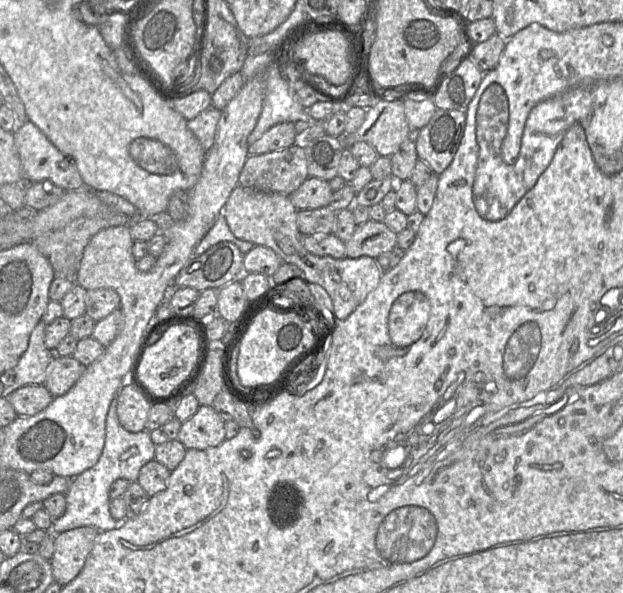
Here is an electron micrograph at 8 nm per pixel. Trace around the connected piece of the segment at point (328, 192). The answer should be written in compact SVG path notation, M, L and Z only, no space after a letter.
M308 177L288 197L297 210L316 209L328 206L333 192L328 181Z

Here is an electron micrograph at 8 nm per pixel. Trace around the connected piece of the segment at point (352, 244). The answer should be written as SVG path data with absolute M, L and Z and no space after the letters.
M368 220L358 224L352 237L344 242L346 257L359 258L369 256L377 258L391 252L397 245L397 234L384 222Z

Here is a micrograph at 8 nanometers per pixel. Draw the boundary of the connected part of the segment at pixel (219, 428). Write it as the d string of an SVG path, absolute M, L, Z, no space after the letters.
M200 405L197 412L182 422L177 439L187 449L206 449L226 439L225 421L211 405Z

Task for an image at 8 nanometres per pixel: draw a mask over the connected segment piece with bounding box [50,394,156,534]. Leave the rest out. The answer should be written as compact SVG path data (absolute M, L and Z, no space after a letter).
M118 394L113 398L106 417L106 439L102 454L97 463L76 476L65 493L65 513L54 519L50 532L59 534L82 526L92 526L101 531L115 529L120 522L110 514L109 490L117 479L127 479L135 482L140 469L149 461L155 459L155 444L150 437L150 431L130 432L119 422L117 415Z

